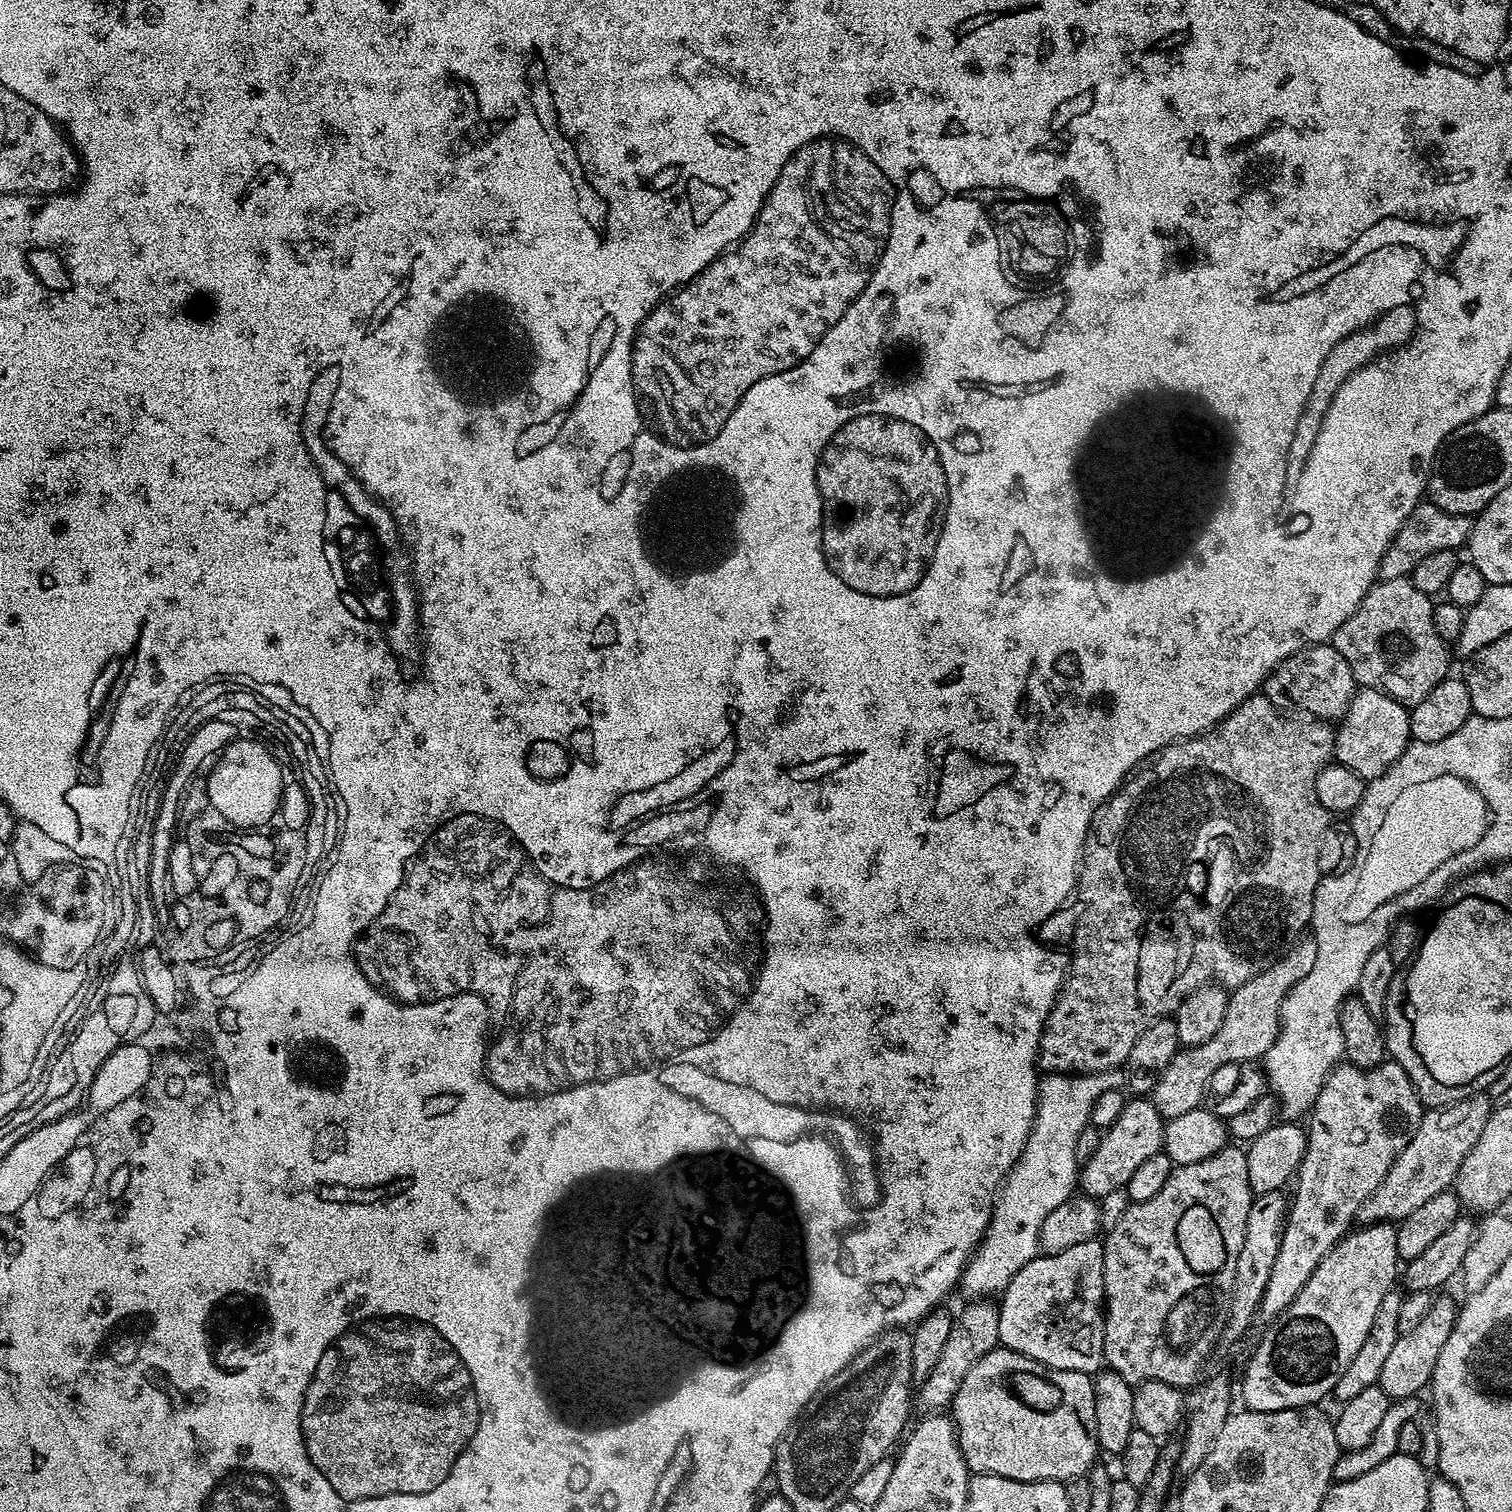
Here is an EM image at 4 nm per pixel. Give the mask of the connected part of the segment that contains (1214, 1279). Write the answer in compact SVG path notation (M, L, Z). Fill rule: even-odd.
M1225 1146L1221 1152L1210 1158L1202 1158L1202 1162L1182 1164L1173 1167L1170 1178L1166 1178L1166 1186L1150 1198L1150 1202L1129 1203L1126 1214L1122 1214L1118 1226L1110 1230L1103 1237L1104 1245L1104 1364L1111 1371L1122 1374L1126 1382L1133 1386L1144 1384L1147 1380L1166 1382L1170 1386L1181 1390L1188 1387L1200 1376L1208 1355L1212 1352L1216 1340L1221 1339L1224 1331L1224 1320L1212 1320L1216 1316L1216 1300L1227 1301L1229 1299L1234 1274L1238 1266L1238 1254L1242 1251L1242 1238L1246 1238L1246 1217L1250 1214L1253 1192L1250 1190L1250 1178L1246 1178L1246 1151L1240 1146Z

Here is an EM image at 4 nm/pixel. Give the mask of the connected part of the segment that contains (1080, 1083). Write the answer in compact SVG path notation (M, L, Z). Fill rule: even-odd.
M1123 1071L1089 1072L1087 1074L1065 1074L1054 1072L1045 1075L1039 1081L1036 1089L1036 1117L1032 1123L1032 1132L1028 1136L1026 1146L1018 1158L1018 1162L1008 1175L1005 1176L1003 1185L996 1197L996 1204L992 1207L992 1217L988 1223L988 1229L984 1231L984 1237L980 1239L980 1245L974 1249L968 1265L964 1267L960 1275L958 1292L961 1292L968 1302L980 1302L994 1292L1003 1293L1004 1289L1040 1252L1040 1231L1042 1222L1052 1213L1056 1207L1062 1206L1077 1191L1078 1165L1074 1146L1078 1142L1078 1134L1090 1123L1091 1111L1094 1104L1104 1091L1123 1089L1126 1084L1126 1076Z

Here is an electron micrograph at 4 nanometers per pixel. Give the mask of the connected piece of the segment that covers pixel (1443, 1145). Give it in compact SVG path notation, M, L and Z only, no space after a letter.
M1484 1094L1467 1096L1453 1104L1443 1104L1441 1108L1428 1108L1425 1111L1406 1150L1398 1154L1378 1190L1374 1190L1374 1194L1362 1202L1358 1213L1361 1225L1404 1220L1406 1214L1418 1210L1418 1206L1434 1198L1434 1194L1442 1194L1455 1185L1456 1175L1466 1154L1474 1150L1474 1142L1478 1142L1478 1134L1482 1134L1482 1126L1486 1126L1492 1113L1493 1101L1488 1101L1486 1097Z

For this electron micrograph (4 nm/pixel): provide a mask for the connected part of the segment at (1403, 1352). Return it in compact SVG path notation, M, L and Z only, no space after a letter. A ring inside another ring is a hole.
M1437 1295L1430 1310L1426 1310L1426 1318L1422 1318L1422 1322L1418 1322L1410 1334L1396 1339L1391 1354L1382 1366L1379 1382L1380 1389L1387 1394L1389 1401L1420 1396L1423 1388L1425 1391L1431 1385L1438 1354L1442 1354L1442 1346L1446 1346L1446 1338L1450 1338L1450 1330L1454 1330L1457 1311L1457 1301Z

